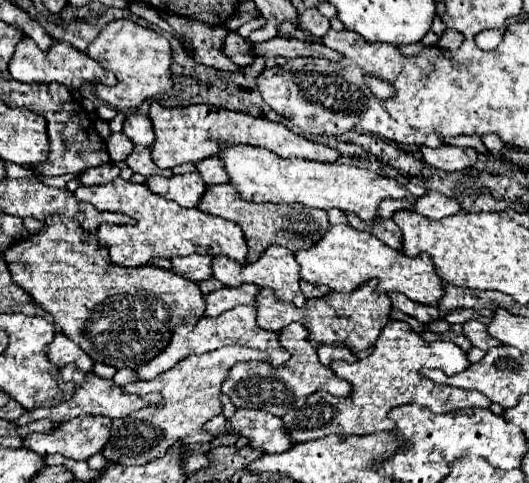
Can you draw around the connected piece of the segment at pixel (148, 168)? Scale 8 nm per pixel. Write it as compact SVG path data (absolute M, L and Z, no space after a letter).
M134 146L134 150L130 152L130 158L126 158L126 164L132 172L136 174L144 174L144 176L168 176L172 174L172 170L162 170L158 166L154 166L152 158L150 158L150 150L146 146Z

